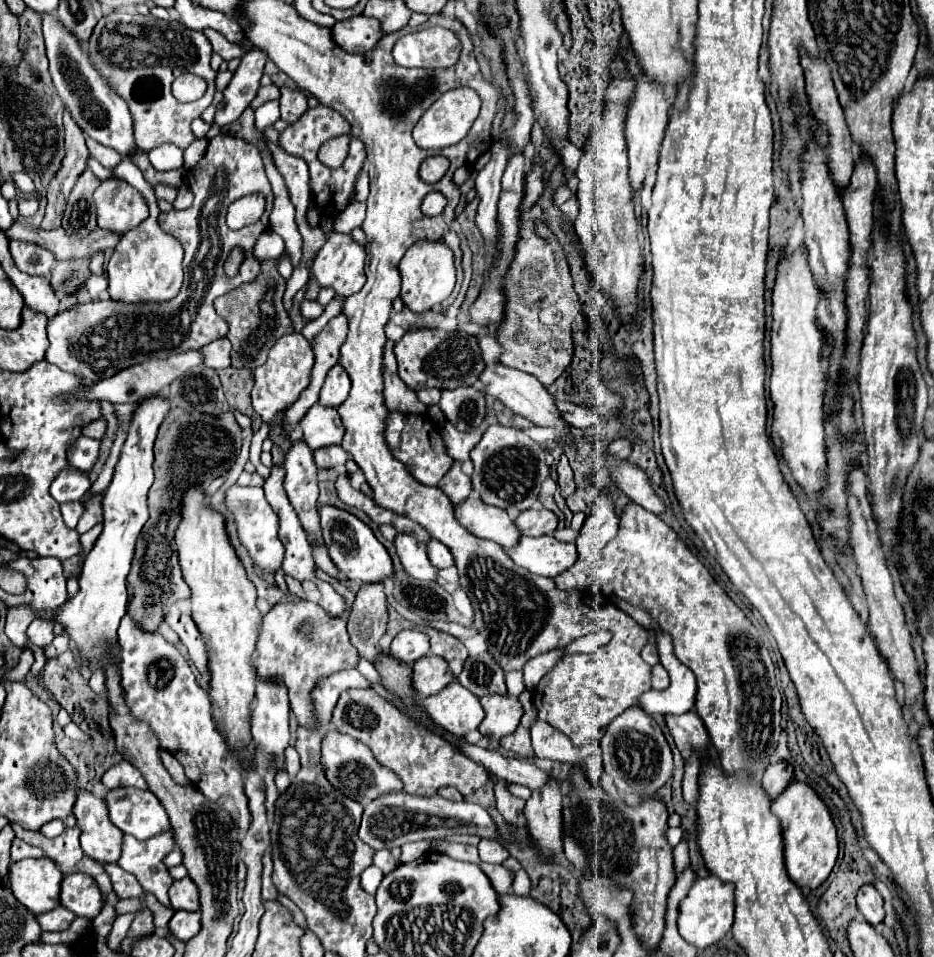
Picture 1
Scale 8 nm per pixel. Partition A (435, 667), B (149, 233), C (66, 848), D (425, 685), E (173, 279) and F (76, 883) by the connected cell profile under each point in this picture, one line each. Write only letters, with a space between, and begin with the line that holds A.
A D
B E
C
F

